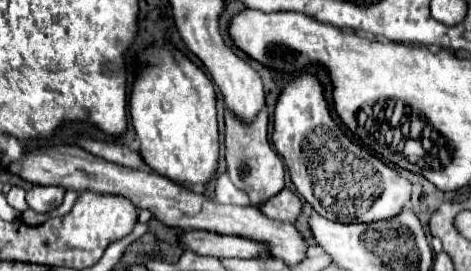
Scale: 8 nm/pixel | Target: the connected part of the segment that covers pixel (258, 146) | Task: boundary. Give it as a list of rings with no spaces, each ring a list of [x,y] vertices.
[[[267,109],[257,115],[251,127],[241,125],[229,111],[225,111],[225,159],[227,173],[237,189],[245,191],[253,205],[261,205],[283,191],[285,187],[285,169],[279,155],[271,149],[267,139]]]

